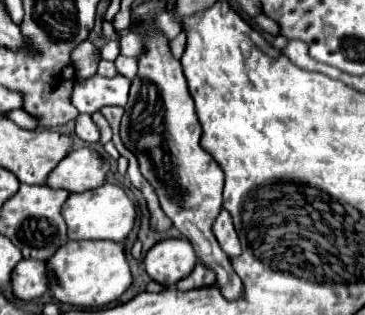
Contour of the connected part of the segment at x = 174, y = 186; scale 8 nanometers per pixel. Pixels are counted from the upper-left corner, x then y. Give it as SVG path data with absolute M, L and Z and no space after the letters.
M156 19L149 23L135 21L129 27L136 34L146 31L146 43L143 43L145 53L137 55L139 69L137 77L131 81L131 93L121 121L121 139L139 159L141 173L155 187L161 209L173 221L173 227L177 227L181 235L191 241L197 259L215 273L215 285L219 287L221 295L225 299L241 299L243 281L233 271L231 259L223 253L211 231L213 221L221 211L223 171L211 153L201 147L203 129L197 119L181 63L171 55L169 39L159 29L151 30L155 23Z

